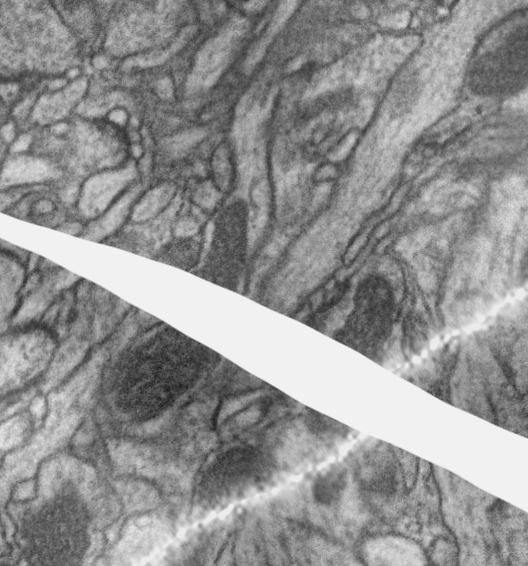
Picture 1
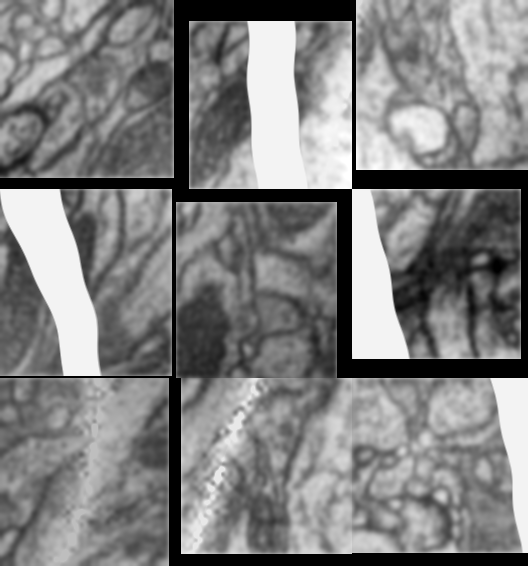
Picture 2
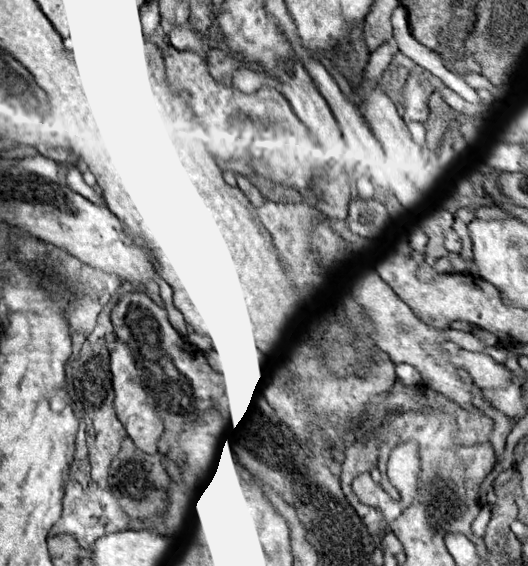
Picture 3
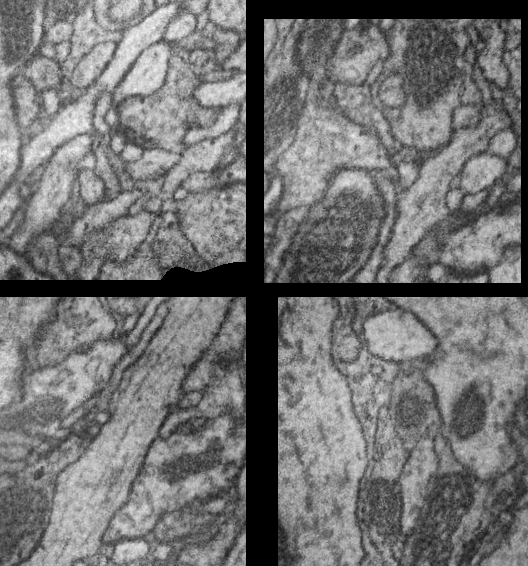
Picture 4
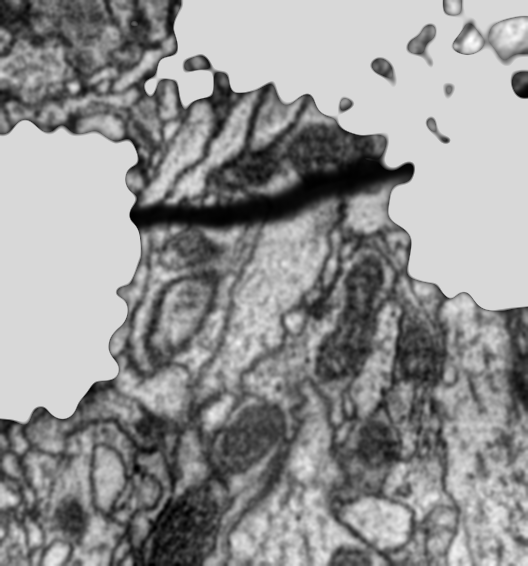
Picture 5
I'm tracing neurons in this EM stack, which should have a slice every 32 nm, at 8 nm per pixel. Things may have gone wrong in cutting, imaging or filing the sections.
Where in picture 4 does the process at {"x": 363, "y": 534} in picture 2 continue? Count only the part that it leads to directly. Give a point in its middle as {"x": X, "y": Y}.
{"x": 234, "y": 90}

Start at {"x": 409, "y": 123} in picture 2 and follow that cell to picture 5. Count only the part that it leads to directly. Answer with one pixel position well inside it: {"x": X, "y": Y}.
{"x": 385, "y": 525}

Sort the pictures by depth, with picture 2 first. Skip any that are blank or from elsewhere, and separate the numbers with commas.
2, 1, 4, 3, 5

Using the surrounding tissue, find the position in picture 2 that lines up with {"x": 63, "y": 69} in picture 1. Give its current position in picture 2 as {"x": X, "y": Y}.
{"x": 393, "y": 446}

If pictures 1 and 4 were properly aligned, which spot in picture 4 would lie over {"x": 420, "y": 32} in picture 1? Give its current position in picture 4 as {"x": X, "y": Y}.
{"x": 102, "y": 544}

